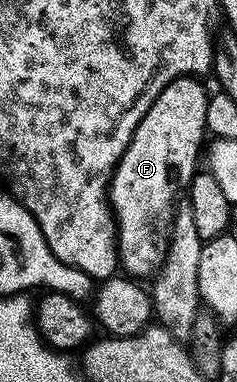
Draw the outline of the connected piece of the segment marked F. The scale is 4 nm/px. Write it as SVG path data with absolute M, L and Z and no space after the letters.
M181 76L173 80L168 86L164 86L164 90L160 90L160 94L156 98L156 102L152 102L152 106L144 114L144 118L140 118L140 122L136 126L136 130L132 134L132 138L128 142L128 146L124 150L124 154L119 158L117 166L110 173L110 186L108 189L108 207L114 217L116 225L116 247L118 250L118 262L121 271L131 278L147 278L153 277L166 261L166 252L170 248L170 230L174 227L174 214L176 205L179 203L178 195L185 193L190 187L190 179L193 178L198 164L198 151L203 151L204 142L202 144L202 136L207 135L206 115L208 114L208 102L210 96L206 88L202 85L203 81L196 76Z

